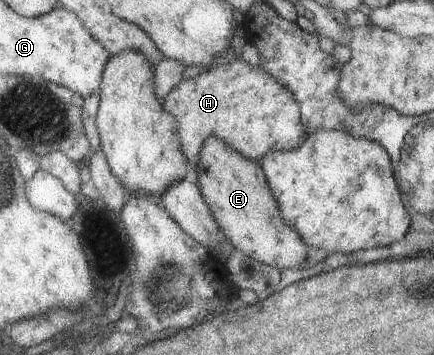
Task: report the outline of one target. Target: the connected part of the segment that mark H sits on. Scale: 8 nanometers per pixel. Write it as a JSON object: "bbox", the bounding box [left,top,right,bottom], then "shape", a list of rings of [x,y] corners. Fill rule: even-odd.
{"bbox":[162,58,308,166],"shape":[[[242,58],[211,67],[193,78],[182,79],[164,98],[162,104],[177,120],[177,136],[181,142],[181,150],[193,166],[199,162],[201,148],[209,136],[217,136],[219,140],[227,142],[245,158],[261,160],[271,150],[288,151],[300,147],[308,135],[307,128],[301,122],[300,106],[295,96],[287,88],[283,88],[271,74],[267,74],[267,70],[251,65]]]}

